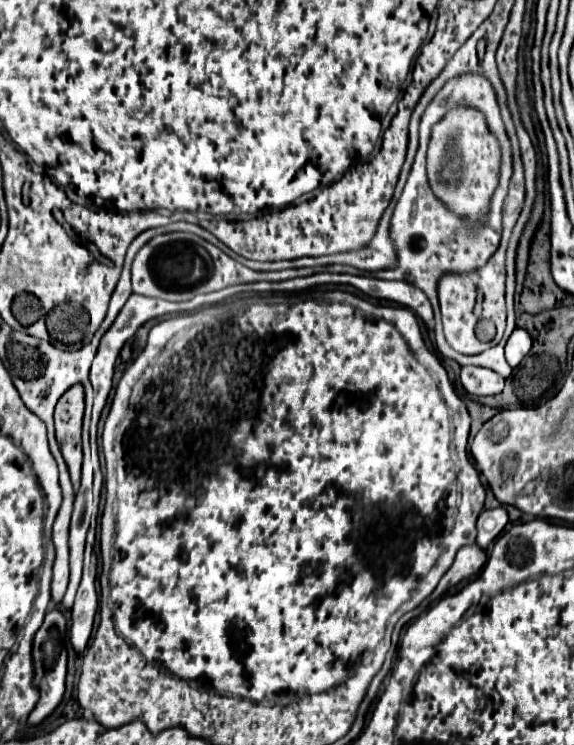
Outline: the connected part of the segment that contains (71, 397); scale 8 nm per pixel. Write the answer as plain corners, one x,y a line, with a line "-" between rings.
70,387
56,405
56,439
66,459
74,489
80,487
80,467
82,467
82,417
84,417
84,387

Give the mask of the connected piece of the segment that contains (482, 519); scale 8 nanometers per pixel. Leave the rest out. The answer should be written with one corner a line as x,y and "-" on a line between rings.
496,507
496,509
484,509
478,517
478,545
482,549
486,549
498,535
500,531
506,527
508,523
508,511
504,507

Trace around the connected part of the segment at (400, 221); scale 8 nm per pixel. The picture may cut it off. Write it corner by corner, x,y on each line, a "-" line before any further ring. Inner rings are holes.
500,175
500,185
492,197
490,203
490,217
484,225
484,229
480,231
470,231
468,227
462,227
462,219
456,217
454,213
450,213
444,205
440,205
438,199
426,199
424,207
418,211
418,215
410,215
410,191
402,191
400,201
396,203
394,215
392,215
392,223
390,223
390,235
392,235
392,243
396,249
396,265
384,271
350,271
352,275
376,275
378,279
402,279
408,281
416,287
420,287
430,303
434,312
435,319
435,343
436,348
443,358
454,359
460,365
478,365
478,367
488,367
496,373
500,373
502,377
510,377
512,369
504,359
502,349
496,347
496,351
486,351
474,357
466,357
456,353
450,345
448,345
442,325
442,318
438,300
438,279
446,273
446,271
456,271
456,273
470,273
470,271
478,271
482,269
482,265
488,263
490,255
494,253
494,249
498,249
500,239
502,239
502,213
498,213
498,205
504,205
504,199
508,195
508,185
510,179
506,179
504,175
-
414,219
426,219
426,231
422,231
422,235
414,235
414,231
410,231
410,227
422,227
422,223
414,223

